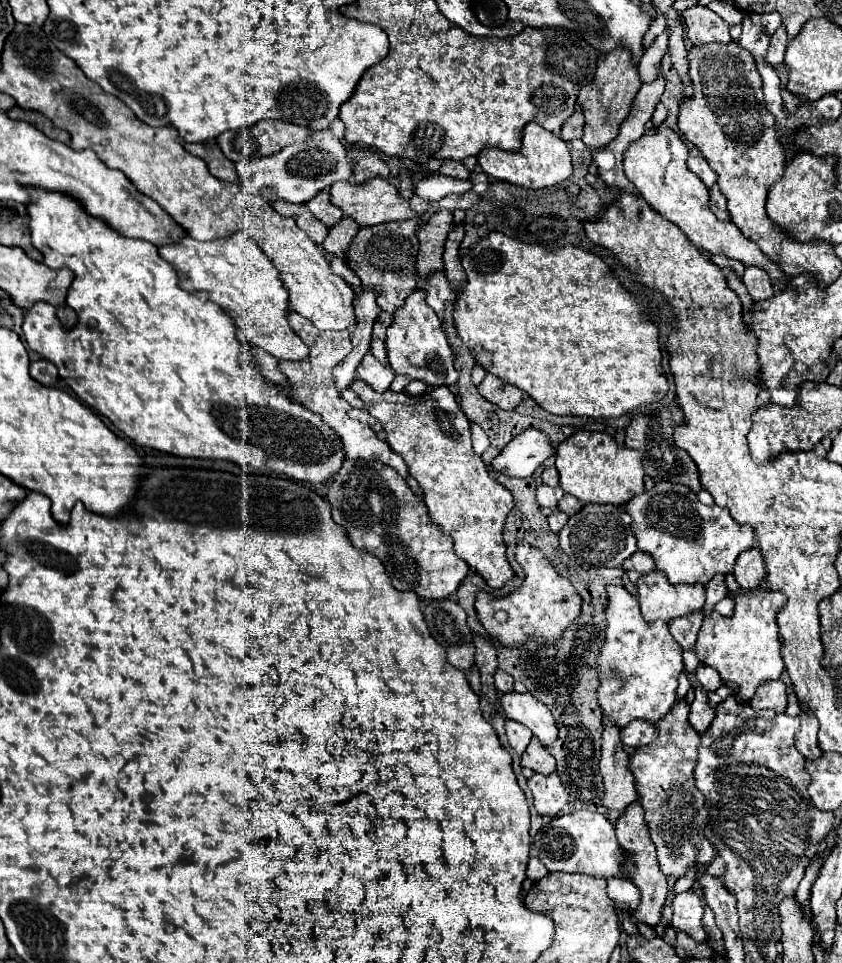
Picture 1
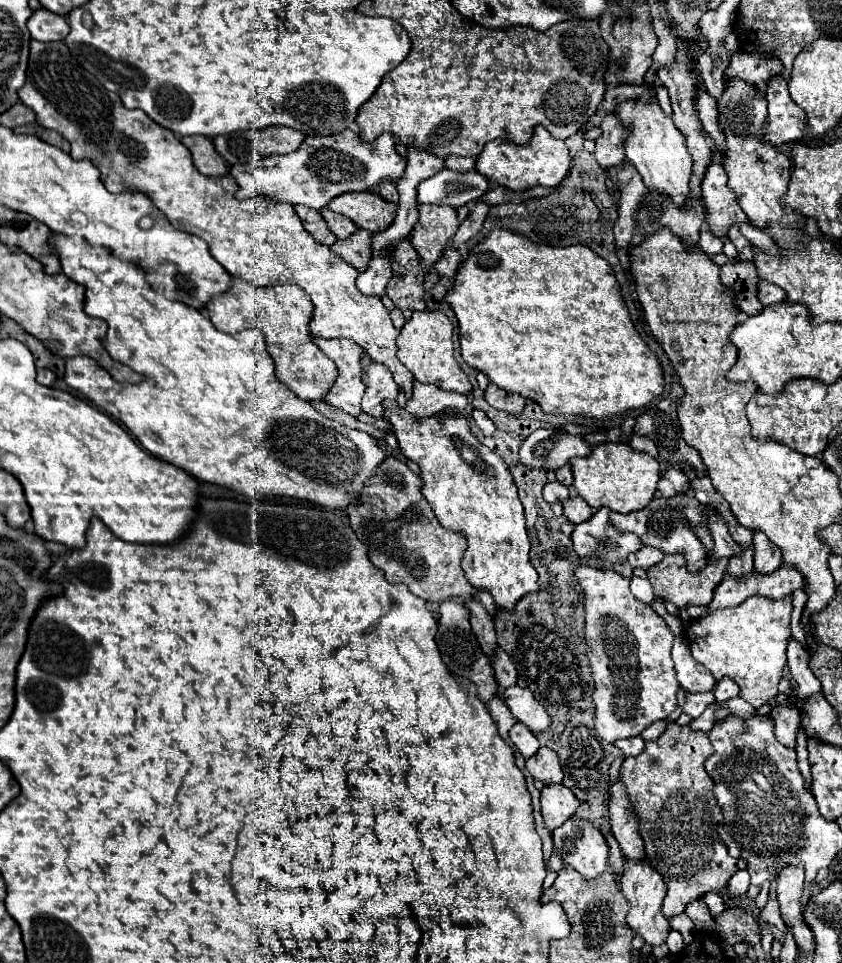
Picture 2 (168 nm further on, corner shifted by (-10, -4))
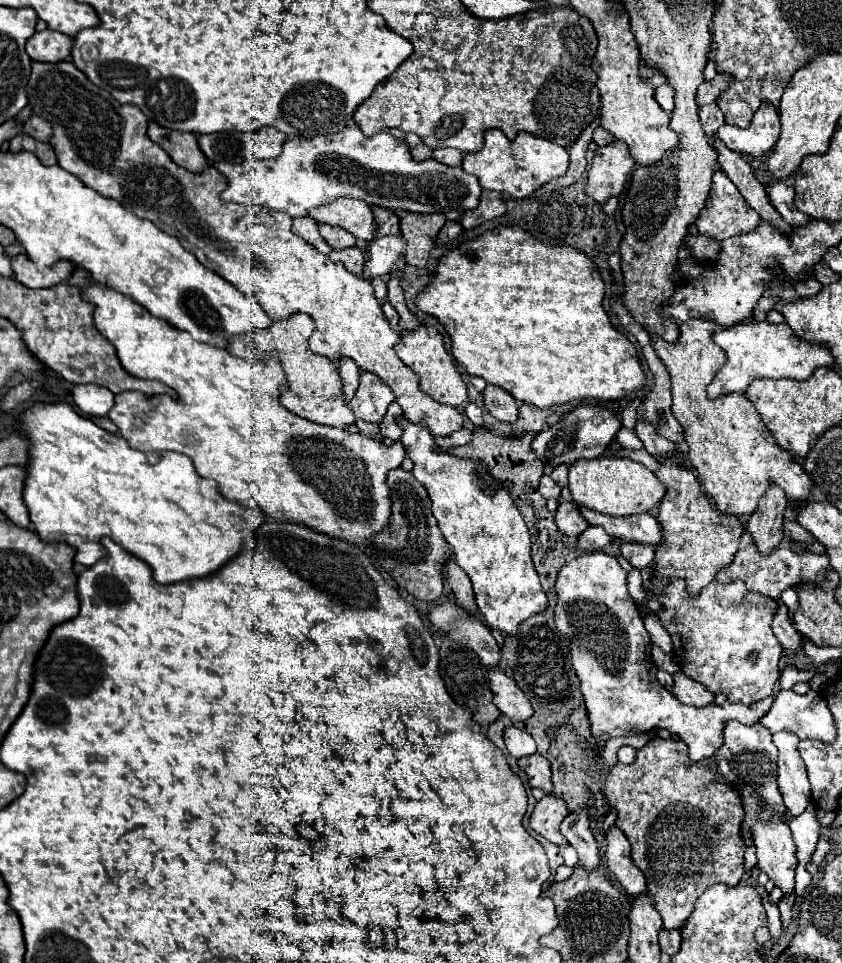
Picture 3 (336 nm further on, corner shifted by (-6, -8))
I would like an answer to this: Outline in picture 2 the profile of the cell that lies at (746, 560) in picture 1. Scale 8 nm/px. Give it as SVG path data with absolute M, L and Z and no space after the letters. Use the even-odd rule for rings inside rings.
M754 533L754 569L758 573L772 573L782 565L780 547L774 545L764 533Z

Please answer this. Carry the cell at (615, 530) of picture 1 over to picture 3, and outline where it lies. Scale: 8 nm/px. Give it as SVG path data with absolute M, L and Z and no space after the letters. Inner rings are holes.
M590 525L578 539L576 539L576 547L578 551L602 551L604 547L612 545L614 537L610 537L604 529Z

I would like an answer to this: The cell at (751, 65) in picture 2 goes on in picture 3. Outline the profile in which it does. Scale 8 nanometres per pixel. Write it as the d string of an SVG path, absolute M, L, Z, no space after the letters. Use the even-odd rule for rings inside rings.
M718 73L714 79L704 81L704 83L698 87L698 95L696 95L698 105L714 103L716 97L718 97L724 89L728 89L730 83L732 83L732 77L728 77L728 73Z

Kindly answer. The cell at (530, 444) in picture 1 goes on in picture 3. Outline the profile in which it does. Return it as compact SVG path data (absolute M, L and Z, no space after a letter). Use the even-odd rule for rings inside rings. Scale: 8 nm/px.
M576 407L556 427L540 431L532 439L532 451L536 453L536 457L540 457L544 465L550 463L550 467L556 467L562 463L572 465L578 459L596 459L606 451L608 443L614 439L618 429L620 429L620 419L614 417L614 413L610 413L608 409Z

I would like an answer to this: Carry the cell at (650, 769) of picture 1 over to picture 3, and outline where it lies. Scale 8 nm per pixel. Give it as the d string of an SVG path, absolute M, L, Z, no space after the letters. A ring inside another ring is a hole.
M656 737L638 749L632 765L614 765L606 781L606 797L618 813L616 827L620 827L632 843L632 859L646 875L646 887L654 897L654 907L662 917L664 929L680 929L692 915L696 899L704 893L704 889L714 883L738 885L744 873L746 847L740 837L744 809L740 805L740 797L726 785L726 781L714 777L714 769L708 767L712 767L710 761L694 763L682 741Z

